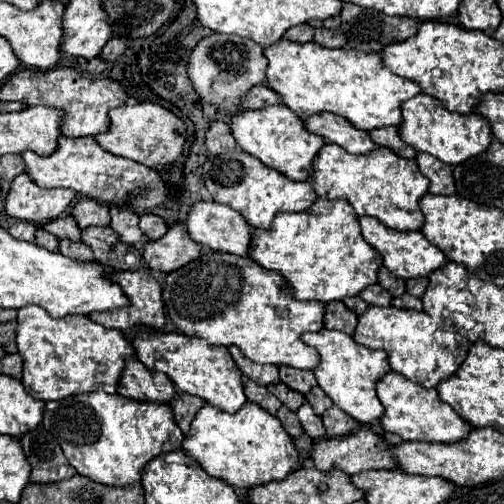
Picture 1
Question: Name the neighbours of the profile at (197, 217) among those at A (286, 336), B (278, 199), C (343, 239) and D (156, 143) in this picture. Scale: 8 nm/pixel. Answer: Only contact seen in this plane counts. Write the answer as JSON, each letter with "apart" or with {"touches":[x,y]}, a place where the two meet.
{"A":{"touches":[227,252]},"B":{"touches":[234,210]},"C":{"touches":[250,243]},"D":"apart"}

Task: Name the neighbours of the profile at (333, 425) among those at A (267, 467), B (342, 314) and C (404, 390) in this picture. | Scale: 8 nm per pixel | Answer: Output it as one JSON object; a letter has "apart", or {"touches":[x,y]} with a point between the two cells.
{"A":"apart","B":"apart","C":"apart"}

